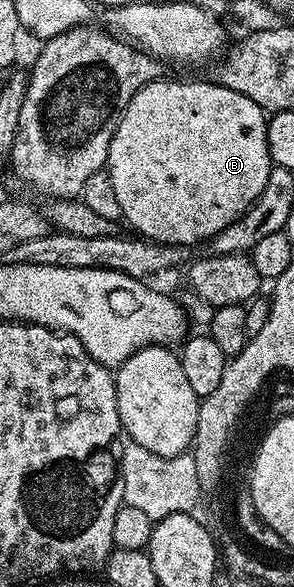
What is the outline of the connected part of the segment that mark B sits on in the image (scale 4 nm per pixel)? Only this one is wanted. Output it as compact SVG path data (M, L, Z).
M168 77L154 79L153 82L143 85L131 97L127 109L117 122L115 133L111 137L109 146L109 162L107 170L111 177L111 185L115 189L115 198L119 200L121 219L134 227L138 236L152 240L159 244L201 243L212 240L227 225L234 223L243 212L263 193L263 185L267 185L267 177L271 160L267 149L267 113L251 97L243 93L235 93L235 89L227 89L216 81L210 83L172 83Z

